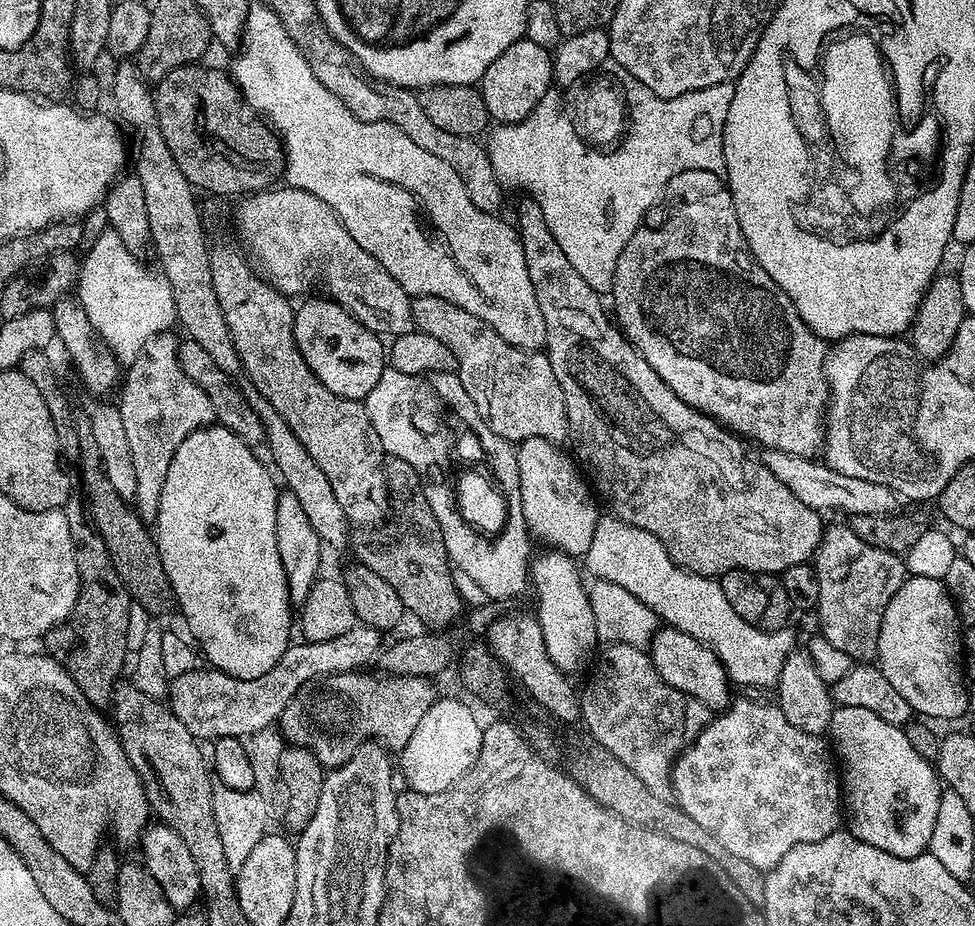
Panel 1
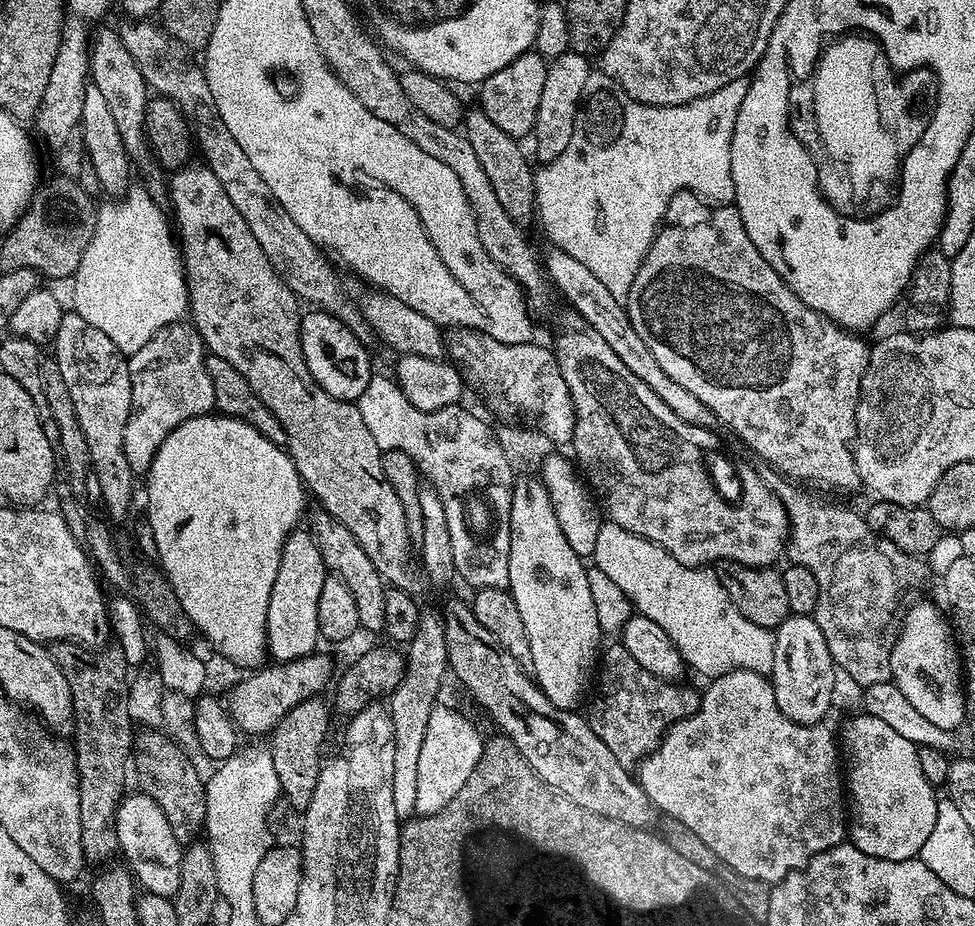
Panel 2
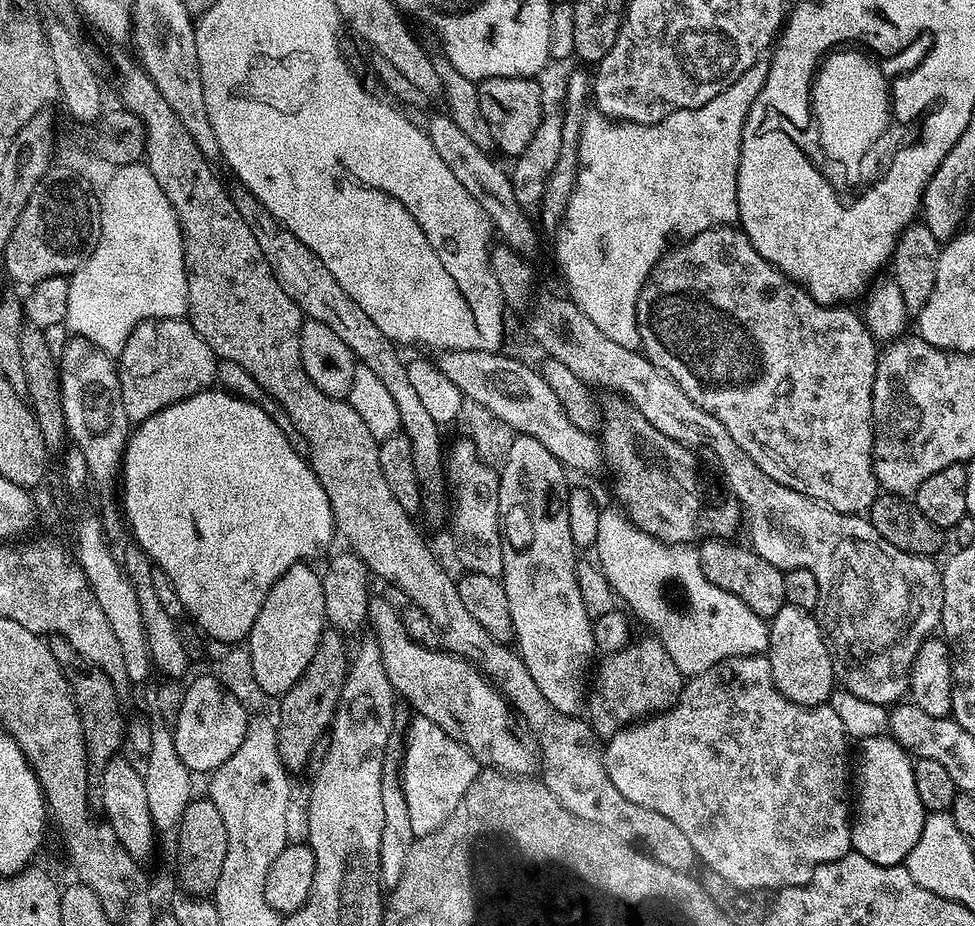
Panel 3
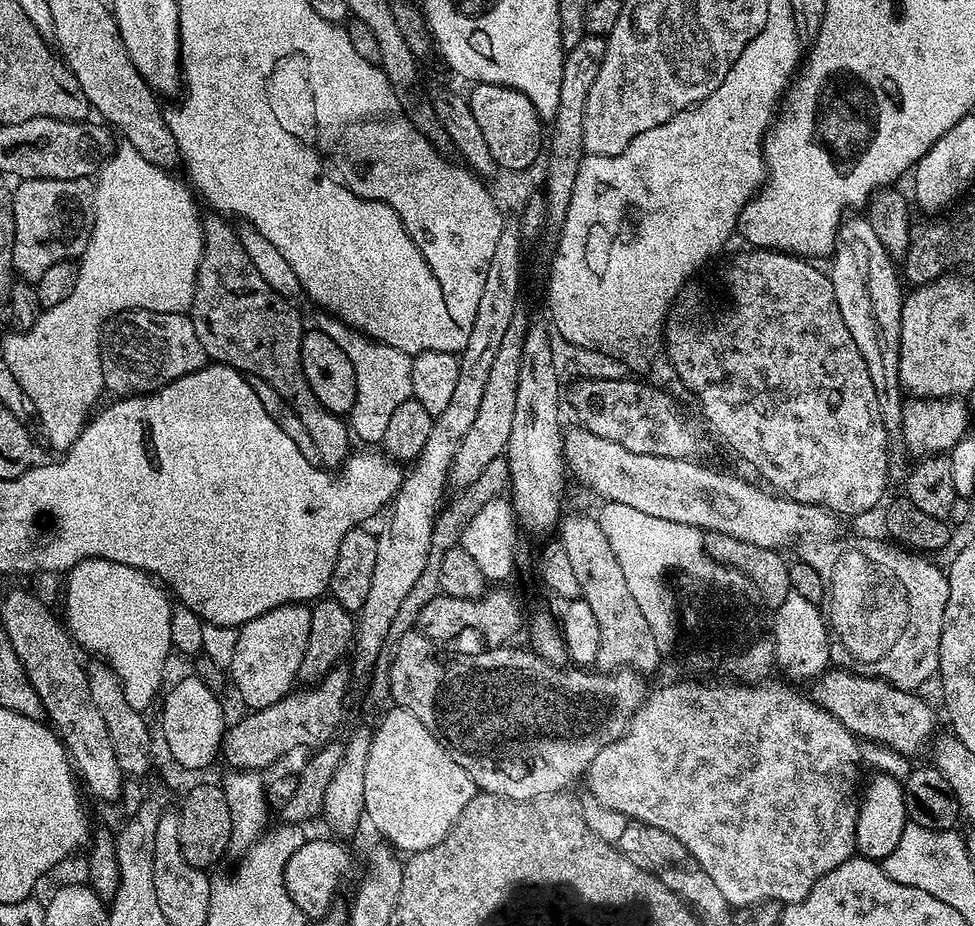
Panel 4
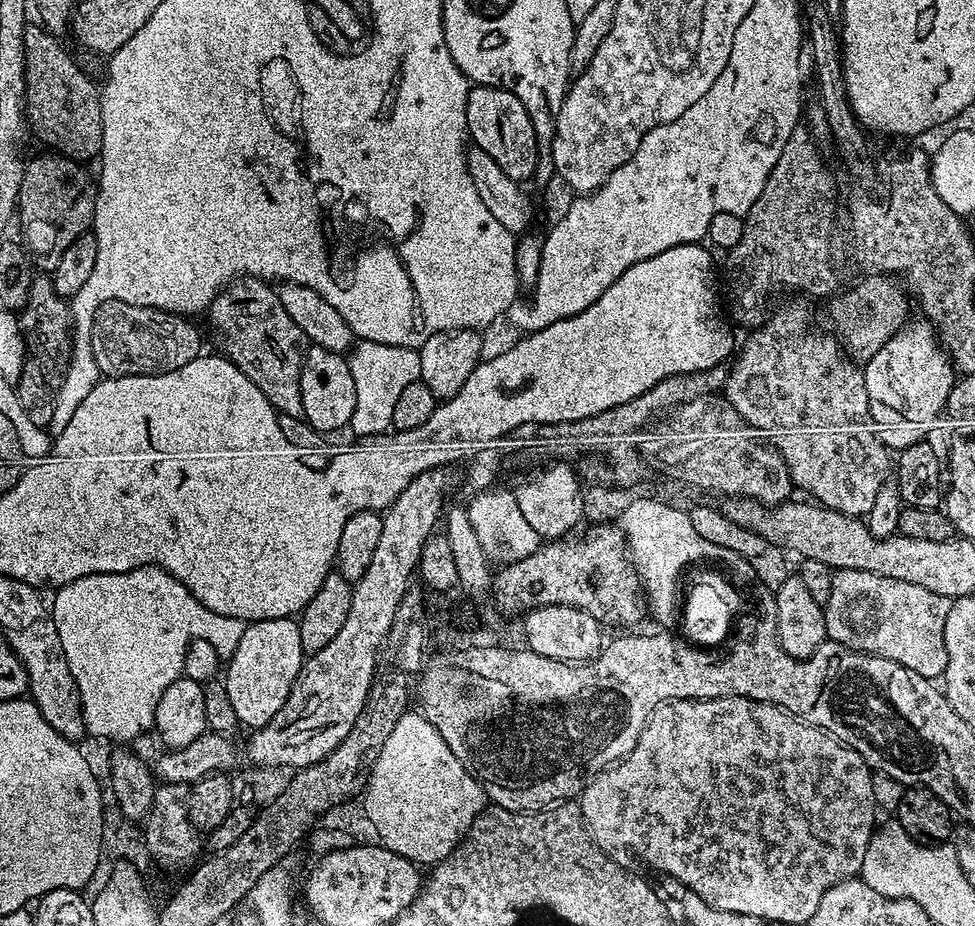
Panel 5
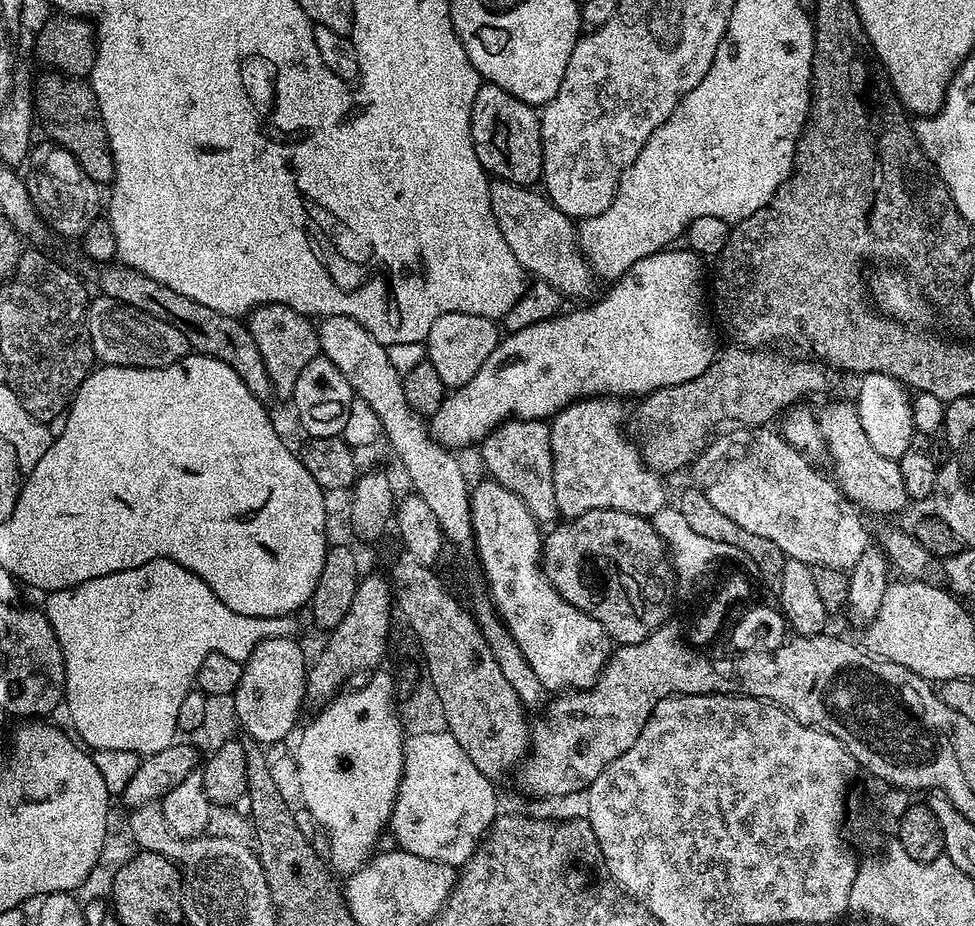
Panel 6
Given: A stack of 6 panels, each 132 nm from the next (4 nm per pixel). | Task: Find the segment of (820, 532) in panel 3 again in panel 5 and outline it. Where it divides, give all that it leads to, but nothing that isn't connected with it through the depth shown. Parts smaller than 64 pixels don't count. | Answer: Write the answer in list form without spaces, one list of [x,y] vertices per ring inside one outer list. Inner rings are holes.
[[[837,568],[832,573],[830,602],[822,605],[828,640],[855,652],[890,658],[914,674],[929,678],[943,677],[946,670],[946,614],[953,597],[934,594],[914,582],[898,582],[866,570]]]

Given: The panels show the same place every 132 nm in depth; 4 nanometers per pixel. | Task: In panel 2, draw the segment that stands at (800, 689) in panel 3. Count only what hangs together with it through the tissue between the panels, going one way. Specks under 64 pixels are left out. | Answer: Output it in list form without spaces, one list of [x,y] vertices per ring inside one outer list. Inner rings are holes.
[[[789,614],[775,629],[774,662],[770,679],[778,710],[799,724],[818,724],[825,719],[827,712],[833,711],[831,695],[834,689],[836,665],[822,638],[822,630],[812,616]]]

